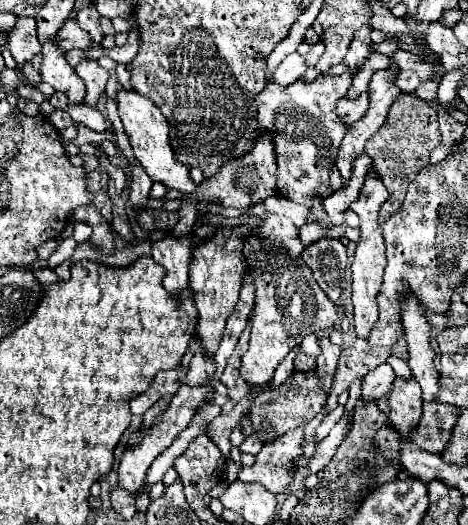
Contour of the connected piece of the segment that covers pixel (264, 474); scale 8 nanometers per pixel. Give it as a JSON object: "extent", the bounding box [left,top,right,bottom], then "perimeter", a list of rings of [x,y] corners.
{"extent":[238,428,306,496],"perimeter":[[[294,428],[286,432],[284,436],[268,442],[262,446],[262,450],[256,454],[256,462],[248,468],[242,468],[238,478],[242,482],[258,482],[270,492],[288,492],[300,496],[300,490],[304,488],[306,470],[300,468],[300,478],[296,486],[292,486],[292,464],[296,456],[302,454],[302,434],[304,428]]]}

